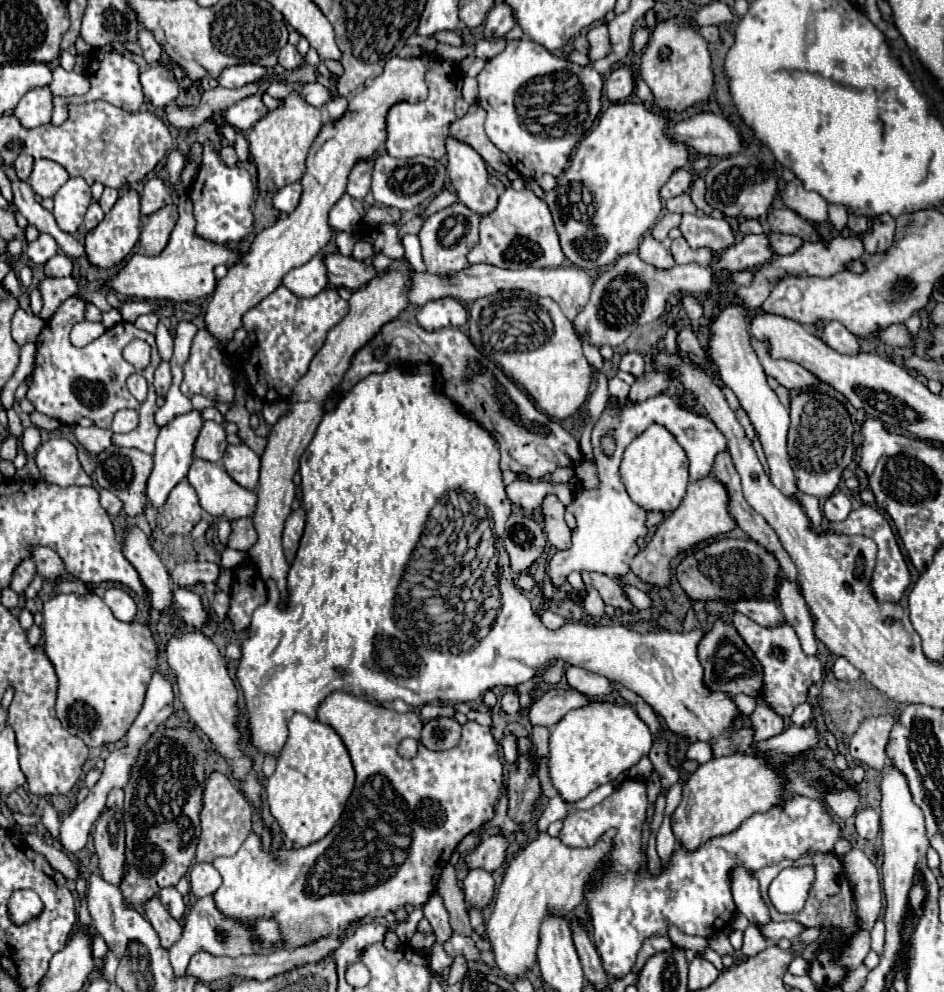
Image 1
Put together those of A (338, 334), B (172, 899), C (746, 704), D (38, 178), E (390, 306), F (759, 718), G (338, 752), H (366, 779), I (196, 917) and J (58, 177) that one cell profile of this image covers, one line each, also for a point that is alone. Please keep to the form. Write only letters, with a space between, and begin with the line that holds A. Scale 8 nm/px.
A E
B
C
D J
F
G
H
I

